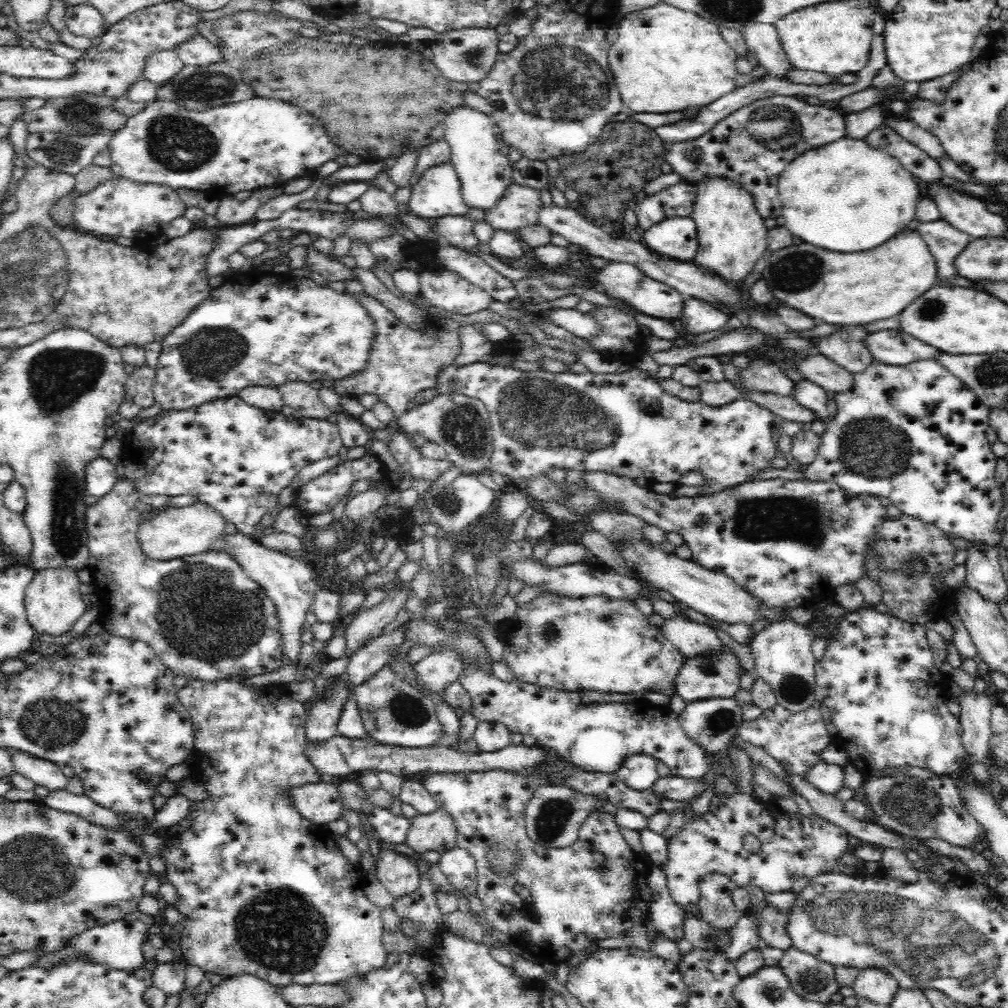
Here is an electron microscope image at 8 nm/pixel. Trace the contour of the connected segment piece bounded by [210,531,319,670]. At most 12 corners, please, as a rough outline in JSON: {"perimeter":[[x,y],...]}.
{"perimeter":[[222,533],[234,556],[276,607],[280,652],[298,667],[313,567],[259,540]]}

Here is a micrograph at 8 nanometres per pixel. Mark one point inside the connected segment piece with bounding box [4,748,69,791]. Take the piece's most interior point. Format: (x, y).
(42, 772)

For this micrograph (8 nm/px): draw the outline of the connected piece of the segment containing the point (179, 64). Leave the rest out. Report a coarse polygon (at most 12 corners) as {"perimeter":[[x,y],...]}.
{"perimeter":[[176,51],[146,58],[142,78],[166,84],[185,64]]}

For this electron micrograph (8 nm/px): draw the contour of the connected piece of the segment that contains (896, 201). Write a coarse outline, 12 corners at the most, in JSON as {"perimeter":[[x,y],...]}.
{"perimeter":[[864,139],[780,174],[785,228],[872,250],[915,219],[914,176]]}

